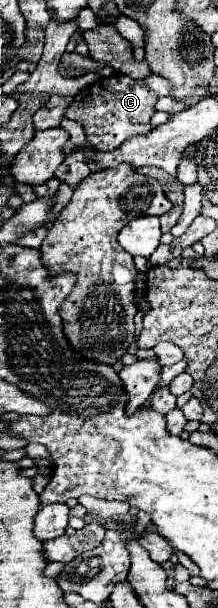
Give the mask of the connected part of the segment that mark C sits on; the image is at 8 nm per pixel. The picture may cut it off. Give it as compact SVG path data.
M113 75L85 87L79 95L75 95L73 103L65 111L65 117L75 119L83 125L93 149L113 151L131 135L151 131L149 119L155 113L155 103L157 95L151 93L141 81L135 81L127 75Z

